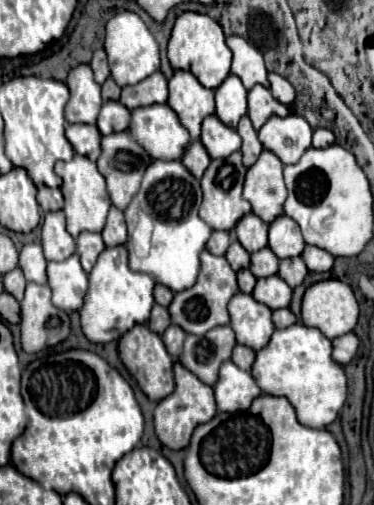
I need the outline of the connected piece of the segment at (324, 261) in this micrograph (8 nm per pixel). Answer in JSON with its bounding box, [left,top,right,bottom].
[301,246,333,272]

